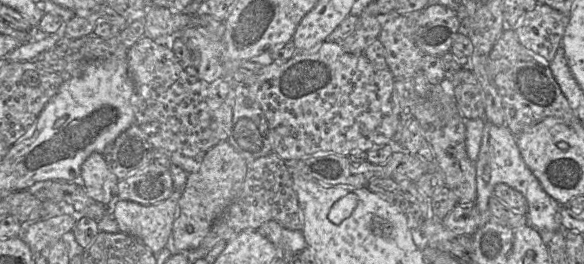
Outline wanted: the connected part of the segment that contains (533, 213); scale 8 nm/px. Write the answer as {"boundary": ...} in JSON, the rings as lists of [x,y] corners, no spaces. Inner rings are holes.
{"boundary":[[[486,121],[480,152],[475,162],[476,174],[482,176],[484,181],[488,181],[488,185],[495,187],[497,184],[503,183],[519,191],[528,203],[528,211],[525,214],[528,224],[536,230],[547,230],[554,233],[561,228],[558,213],[561,205],[546,193],[539,180],[527,167],[518,149],[516,139],[517,136],[507,126],[497,126]]]}

